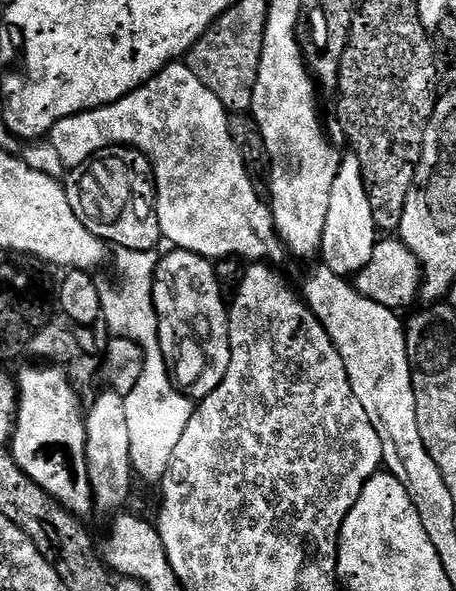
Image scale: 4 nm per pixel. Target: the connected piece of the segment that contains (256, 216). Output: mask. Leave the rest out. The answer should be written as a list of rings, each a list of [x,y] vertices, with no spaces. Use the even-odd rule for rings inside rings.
[[[172,61],[148,83],[123,99],[110,103],[108,107],[94,107],[91,111],[81,111],[78,115],[57,121],[57,125],[53,125],[51,130],[49,142],[56,157],[67,169],[80,167],[106,147],[122,145],[141,152],[155,172],[159,233],[166,242],[167,239],[171,242],[172,248],[197,253],[212,261],[229,256],[231,251],[250,256],[278,257],[279,246],[276,246],[275,238],[271,235],[271,225],[275,219],[269,219],[267,211],[259,207],[250,184],[243,177],[244,168],[240,166],[236,154],[240,144],[231,136],[227,118],[227,108],[221,105],[221,101],[217,101],[212,91],[201,85],[201,81],[197,81],[186,62]]]

